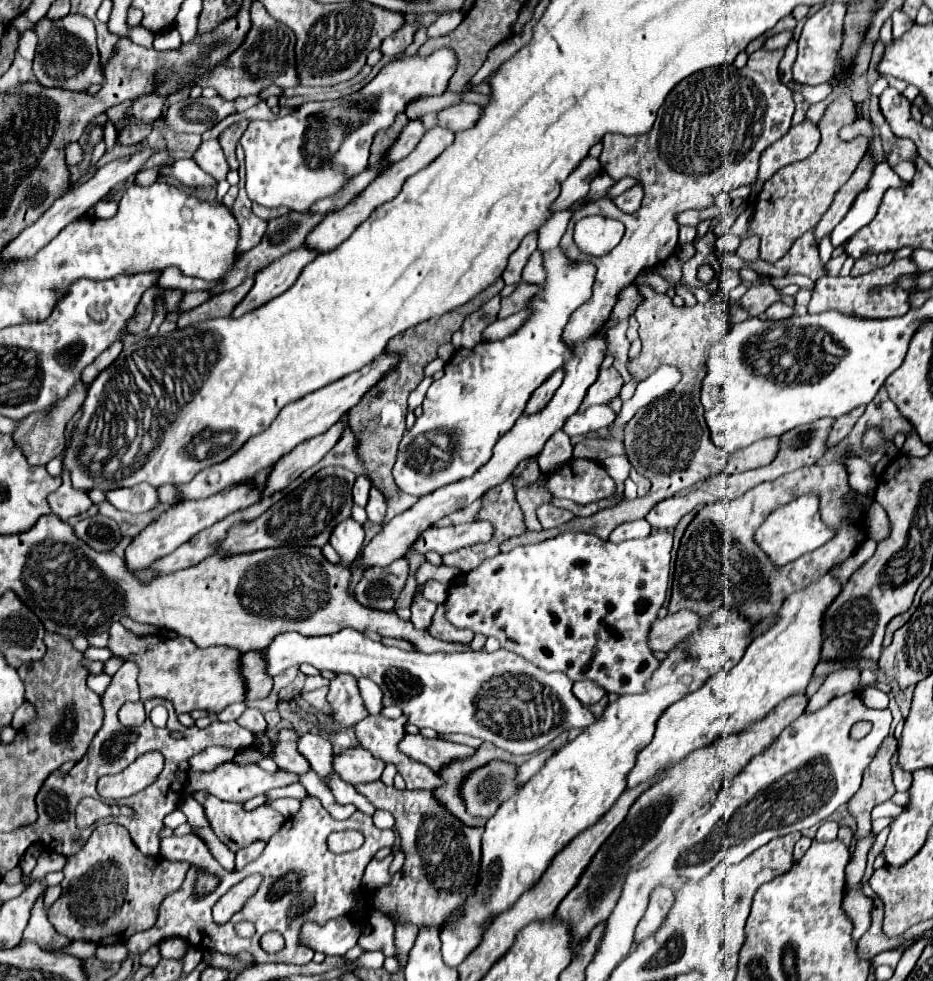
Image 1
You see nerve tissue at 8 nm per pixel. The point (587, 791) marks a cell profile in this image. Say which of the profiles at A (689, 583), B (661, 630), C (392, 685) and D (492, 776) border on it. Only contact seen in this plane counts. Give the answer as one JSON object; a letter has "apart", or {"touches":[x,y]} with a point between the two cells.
{"A":{"touches":[734,609]},"B":{"touches":[686,637]},"C":{"touches":[590,724]},"D":{"touches":[503,801]}}

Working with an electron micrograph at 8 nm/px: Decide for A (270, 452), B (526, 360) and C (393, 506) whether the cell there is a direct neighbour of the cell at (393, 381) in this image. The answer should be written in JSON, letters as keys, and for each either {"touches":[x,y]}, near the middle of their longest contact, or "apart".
{"A":{"touches":[379,381]},"B":{"touches":[394,462]},"C":{"touches":[393,495]}}

